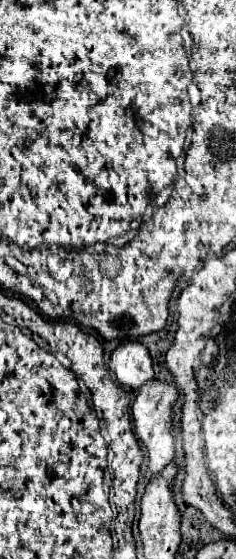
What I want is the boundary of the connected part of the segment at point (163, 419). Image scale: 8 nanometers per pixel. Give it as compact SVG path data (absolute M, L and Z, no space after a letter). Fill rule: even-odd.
M152 380L138 390L138 396L132 404L136 436L148 450L146 470L152 478L158 476L174 460L174 438L170 436L170 416L172 416L172 404L176 402L176 396L178 396L178 390L174 386L162 380Z

